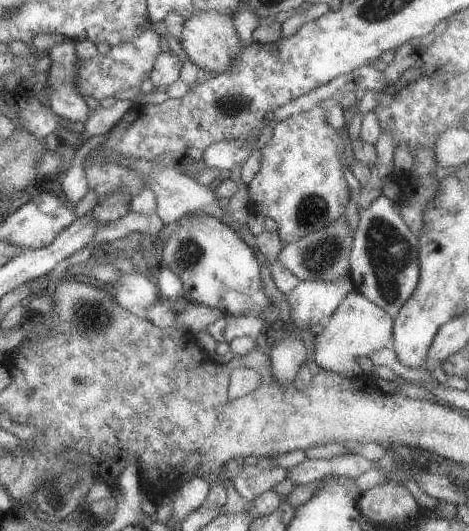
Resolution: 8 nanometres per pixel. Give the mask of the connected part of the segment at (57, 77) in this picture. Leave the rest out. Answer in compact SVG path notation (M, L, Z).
M64 40L50 48L50 72L48 72L48 86L52 86L50 94L50 110L64 122L80 122L86 124L90 116L90 108L86 102L74 92L72 88L72 74L74 74L74 60L76 56L76 42Z

